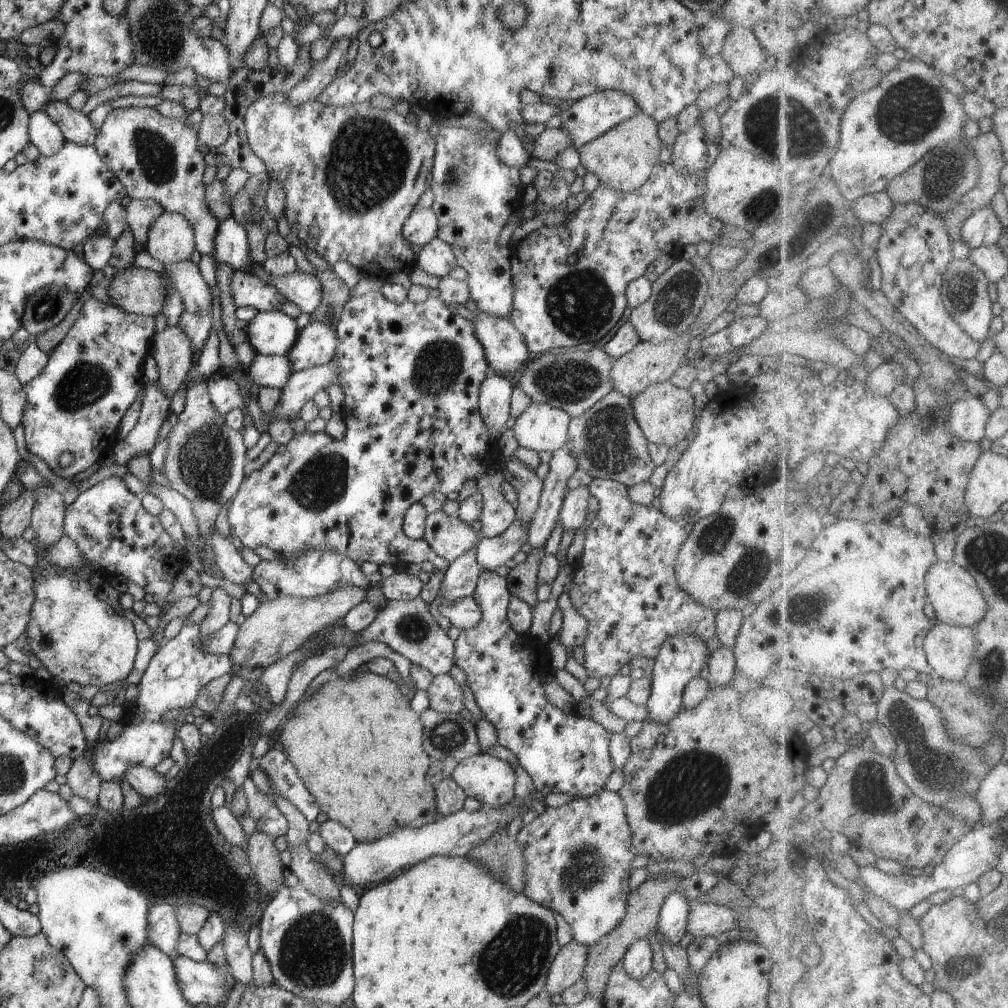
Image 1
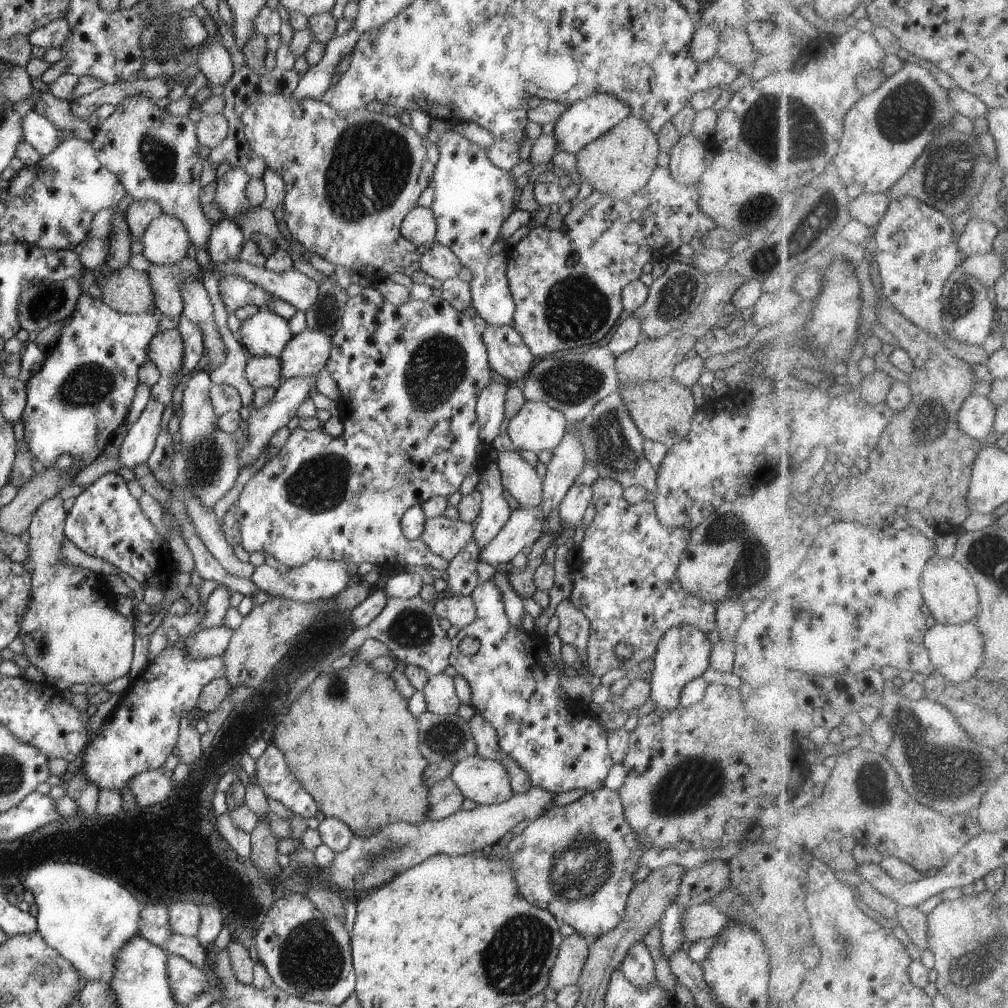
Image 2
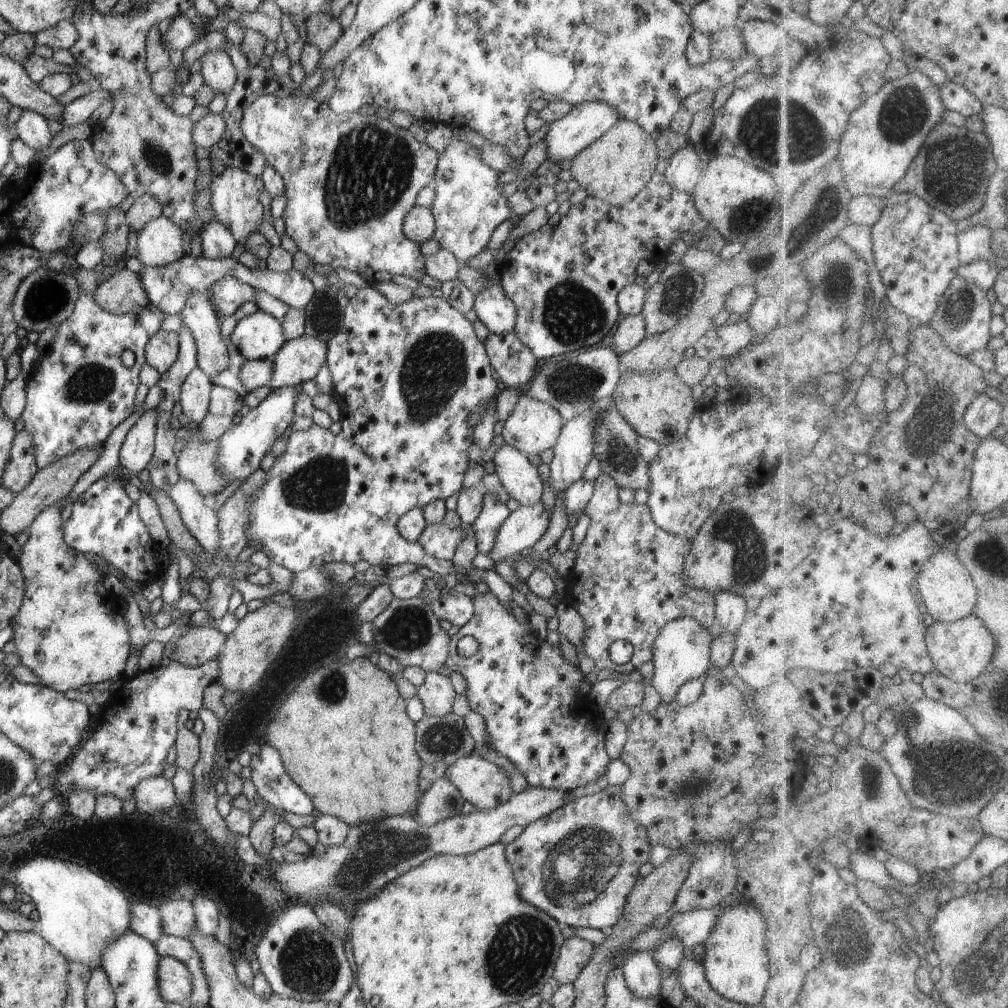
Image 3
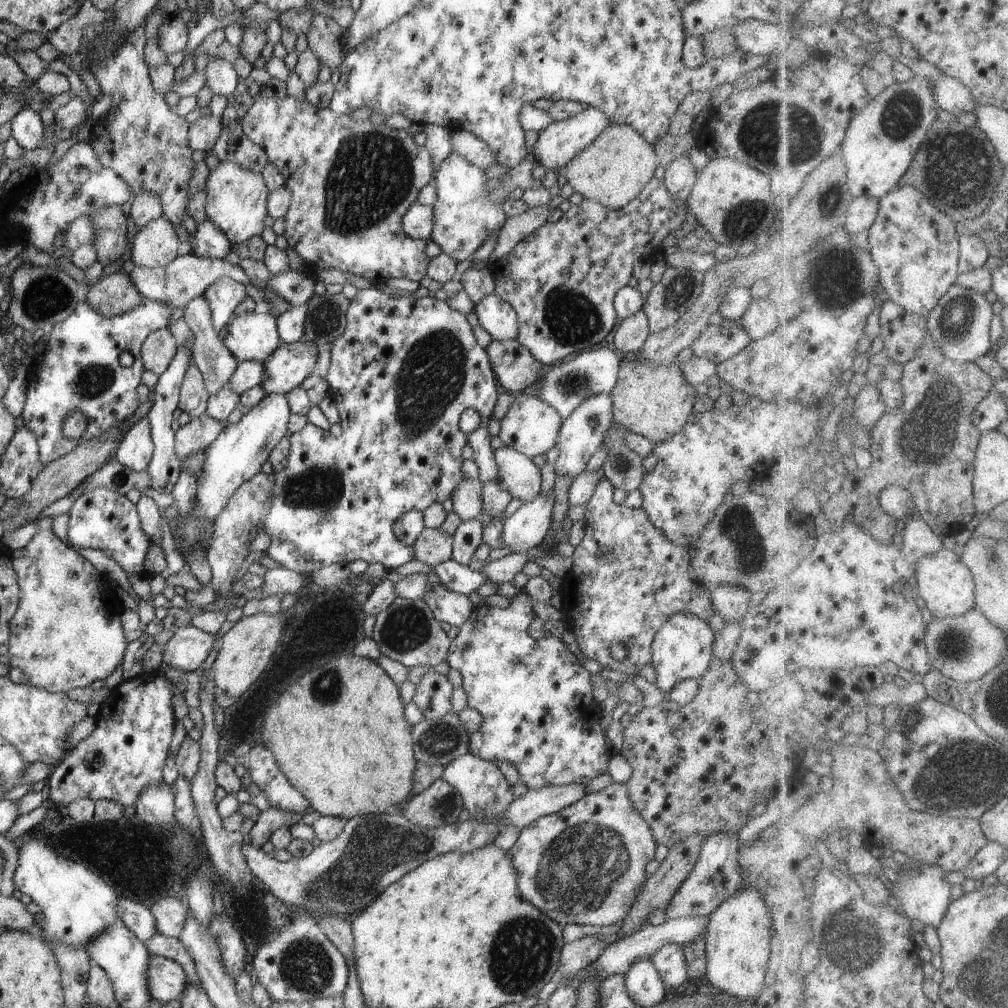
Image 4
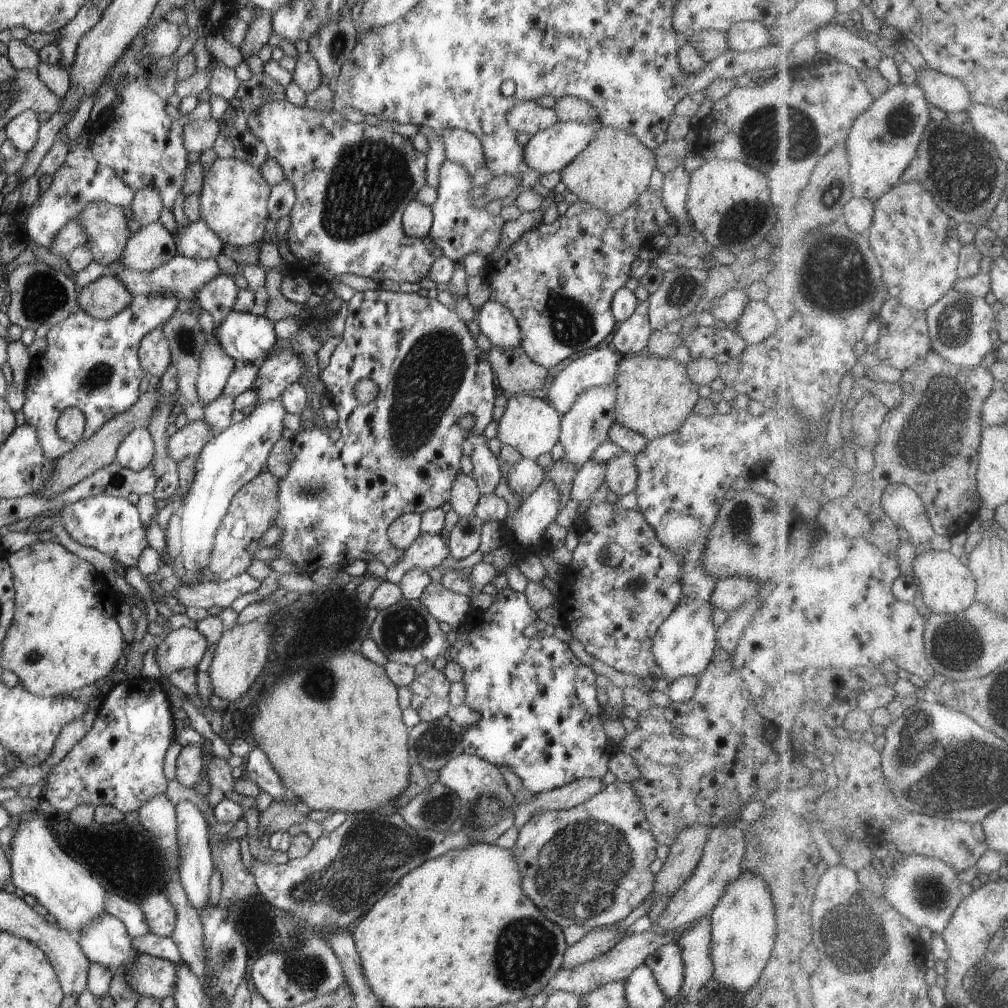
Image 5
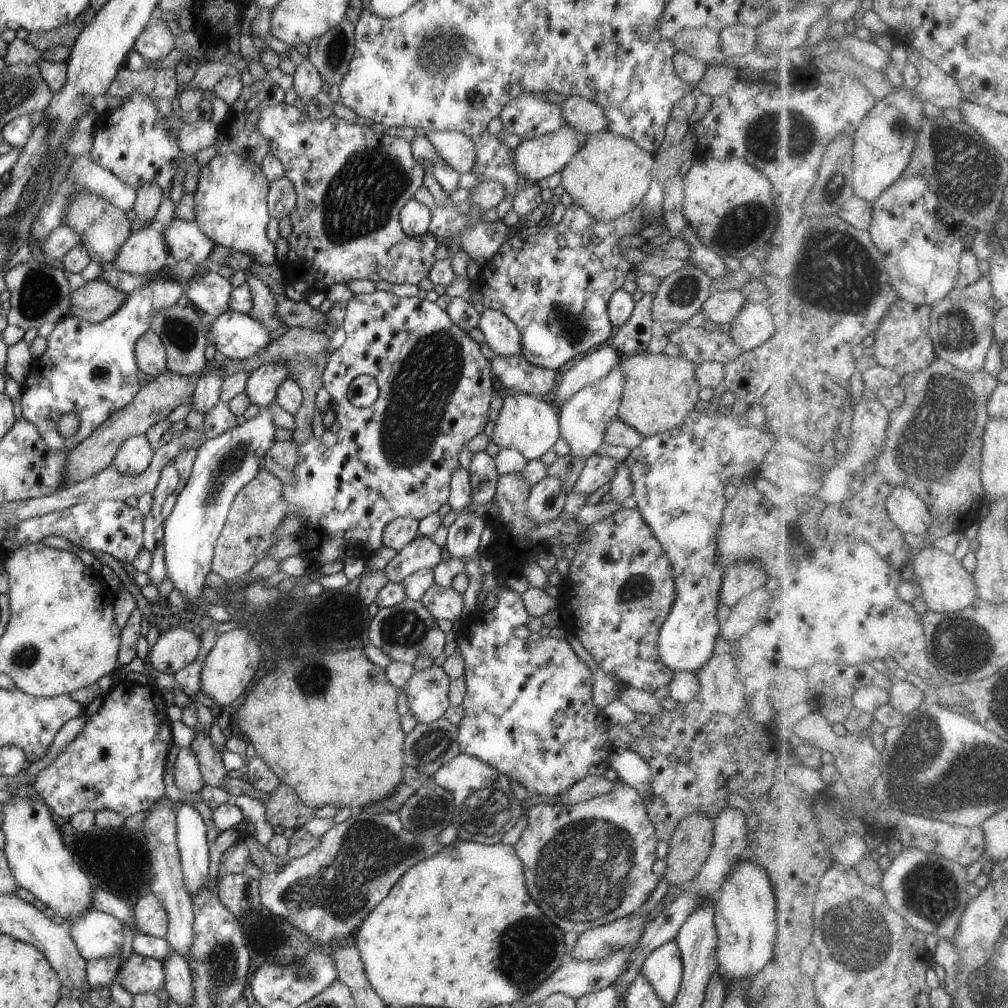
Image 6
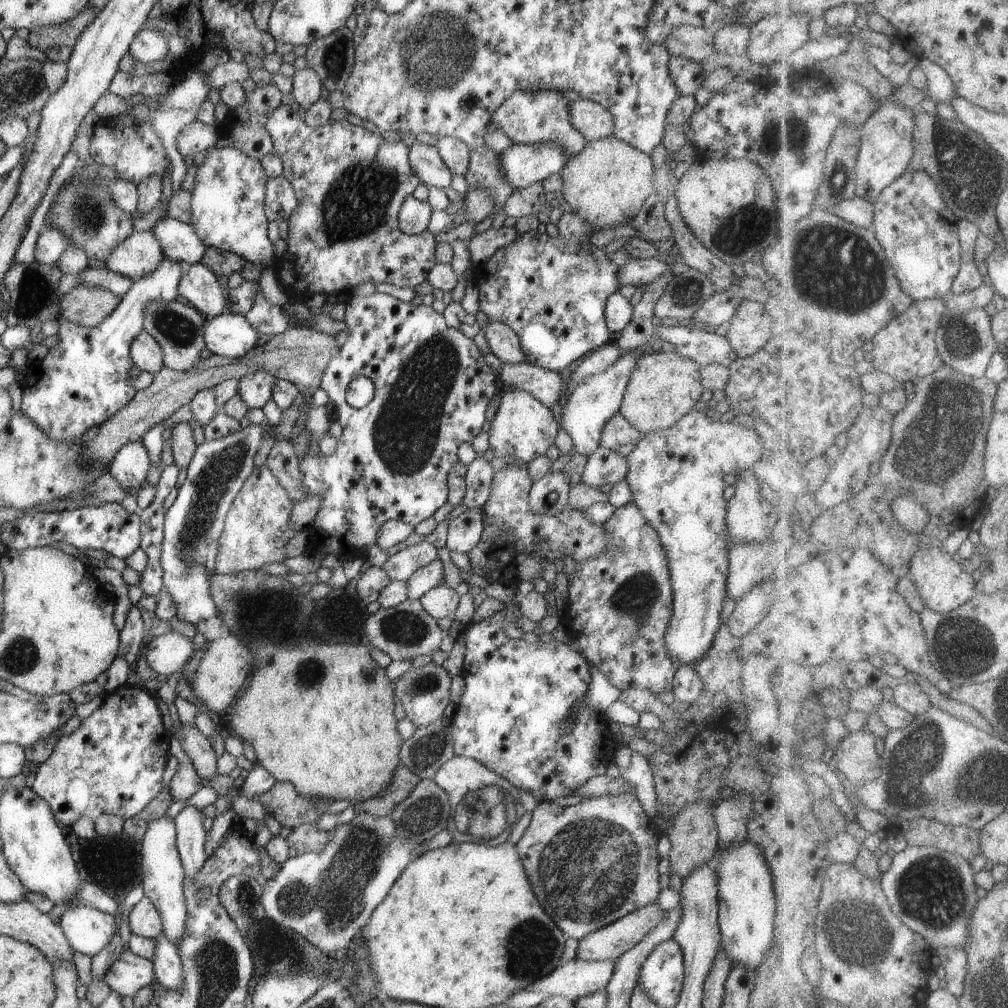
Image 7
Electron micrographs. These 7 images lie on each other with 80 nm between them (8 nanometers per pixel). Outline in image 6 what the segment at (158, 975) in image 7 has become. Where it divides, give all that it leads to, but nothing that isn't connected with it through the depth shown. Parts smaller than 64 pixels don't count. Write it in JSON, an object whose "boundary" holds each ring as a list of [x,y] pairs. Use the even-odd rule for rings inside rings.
{"boundary":[[[172,951],[162,960],[165,981],[163,989],[183,1007],[191,1003],[193,997],[192,973],[188,961],[176,951]]]}

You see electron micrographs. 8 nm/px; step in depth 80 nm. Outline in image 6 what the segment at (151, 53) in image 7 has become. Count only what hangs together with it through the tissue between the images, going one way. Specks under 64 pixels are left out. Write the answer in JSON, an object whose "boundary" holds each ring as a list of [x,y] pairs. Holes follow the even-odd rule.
{"boundary":[[[160,20],[146,25],[133,44],[133,49],[150,63],[162,60],[174,48],[174,35]]]}

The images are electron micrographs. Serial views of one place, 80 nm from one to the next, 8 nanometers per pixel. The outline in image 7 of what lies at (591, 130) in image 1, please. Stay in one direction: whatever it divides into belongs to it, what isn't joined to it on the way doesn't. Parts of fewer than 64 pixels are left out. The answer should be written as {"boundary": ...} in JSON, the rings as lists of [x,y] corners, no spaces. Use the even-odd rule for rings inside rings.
{"boundary":[[[512,144],[501,153],[499,167],[513,188],[521,189],[560,173],[567,160],[562,144]]]}

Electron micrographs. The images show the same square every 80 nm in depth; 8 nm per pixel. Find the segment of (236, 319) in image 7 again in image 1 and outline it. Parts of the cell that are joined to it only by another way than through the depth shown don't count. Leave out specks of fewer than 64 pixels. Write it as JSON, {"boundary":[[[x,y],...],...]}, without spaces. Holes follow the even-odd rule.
{"boundary":[[[260,311],[245,330],[258,355],[269,356],[287,355],[300,334],[296,318],[281,311]]]}

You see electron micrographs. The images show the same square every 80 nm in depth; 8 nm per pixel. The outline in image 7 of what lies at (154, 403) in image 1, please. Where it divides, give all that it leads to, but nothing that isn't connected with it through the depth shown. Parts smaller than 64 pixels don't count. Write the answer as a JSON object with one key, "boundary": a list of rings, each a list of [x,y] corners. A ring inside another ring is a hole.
{"boundary":[[[140,442],[125,444],[115,455],[107,472],[130,493],[138,491],[147,479],[151,462],[146,447]]]}

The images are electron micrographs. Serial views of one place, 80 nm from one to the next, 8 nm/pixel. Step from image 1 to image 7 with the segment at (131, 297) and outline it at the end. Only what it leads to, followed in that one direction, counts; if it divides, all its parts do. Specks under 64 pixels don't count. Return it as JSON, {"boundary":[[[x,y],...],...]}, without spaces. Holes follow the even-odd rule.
{"boundary":[[[79,284],[61,296],[60,317],[92,328],[100,324],[118,306],[121,298],[106,289]]]}

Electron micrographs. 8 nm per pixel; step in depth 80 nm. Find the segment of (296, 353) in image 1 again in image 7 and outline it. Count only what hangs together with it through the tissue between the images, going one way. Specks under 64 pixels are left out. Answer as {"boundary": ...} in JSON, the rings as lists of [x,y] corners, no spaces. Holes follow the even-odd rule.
{"boundary":[[[266,371],[243,376],[238,381],[237,394],[250,408],[262,408],[272,396],[275,376]]]}

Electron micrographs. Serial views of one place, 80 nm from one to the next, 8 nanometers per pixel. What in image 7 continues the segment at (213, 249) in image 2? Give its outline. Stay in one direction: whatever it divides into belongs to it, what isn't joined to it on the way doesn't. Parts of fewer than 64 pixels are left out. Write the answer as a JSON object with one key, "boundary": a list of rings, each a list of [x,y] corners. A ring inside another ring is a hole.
{"boundary":[[[166,216],[151,231],[158,239],[166,259],[188,264],[200,263],[208,248],[190,222],[183,223]]]}

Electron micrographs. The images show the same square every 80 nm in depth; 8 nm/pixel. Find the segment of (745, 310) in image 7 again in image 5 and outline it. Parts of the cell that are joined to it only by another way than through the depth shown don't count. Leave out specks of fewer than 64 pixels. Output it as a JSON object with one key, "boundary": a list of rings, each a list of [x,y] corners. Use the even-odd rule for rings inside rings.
{"boundary":[[[748,301],[742,314],[738,317],[736,323],[736,332],[746,341],[748,345],[755,345],[762,342],[765,338],[768,338],[771,334],[774,334],[777,325],[779,324],[781,316],[772,314],[772,310],[762,304],[760,301]]]}

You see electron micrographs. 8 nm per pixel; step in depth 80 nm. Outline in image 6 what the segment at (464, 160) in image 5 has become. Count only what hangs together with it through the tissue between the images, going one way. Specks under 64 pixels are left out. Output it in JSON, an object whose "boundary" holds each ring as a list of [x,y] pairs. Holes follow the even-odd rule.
{"boundary":[[[428,131],[425,136],[448,166],[454,167],[460,174],[471,172],[476,160],[476,149],[472,139],[452,131]]]}

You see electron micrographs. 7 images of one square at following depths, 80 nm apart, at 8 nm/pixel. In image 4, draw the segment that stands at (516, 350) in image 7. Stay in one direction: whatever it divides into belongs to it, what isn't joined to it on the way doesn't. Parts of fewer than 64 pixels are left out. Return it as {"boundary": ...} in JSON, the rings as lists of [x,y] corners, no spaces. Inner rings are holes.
{"boundary":[[[494,293],[475,304],[473,312],[478,316],[478,324],[497,341],[517,338],[519,324],[516,311],[508,301],[500,300]]]}

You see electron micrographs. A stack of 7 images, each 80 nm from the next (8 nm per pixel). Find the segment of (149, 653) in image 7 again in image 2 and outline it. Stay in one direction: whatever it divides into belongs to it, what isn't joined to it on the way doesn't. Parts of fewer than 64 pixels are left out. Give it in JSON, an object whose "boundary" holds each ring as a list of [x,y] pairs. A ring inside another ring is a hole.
{"boundary":[[[224,625],[195,629],[187,638],[187,654],[190,659],[220,657],[232,635],[233,630]]]}

